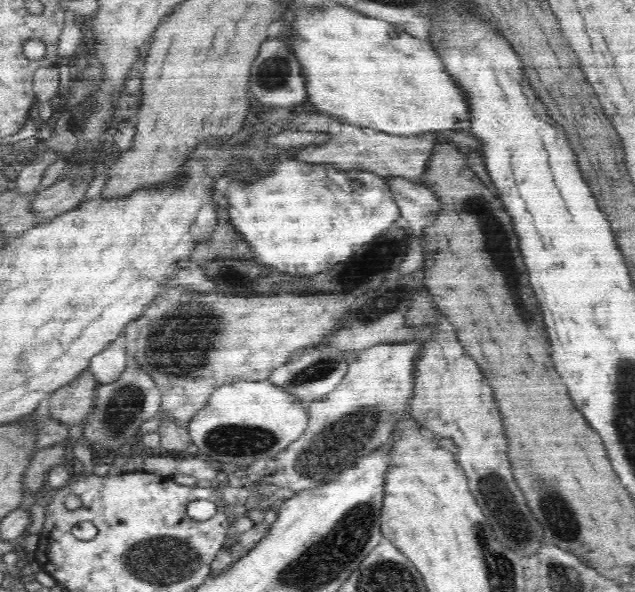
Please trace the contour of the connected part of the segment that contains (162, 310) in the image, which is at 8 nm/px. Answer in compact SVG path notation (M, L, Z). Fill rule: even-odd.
M166 291L150 299L141 315L124 327L125 341L121 342L127 353L135 355L141 368L154 380L161 403L156 413L132 432L136 432L136 437L140 439L146 433L157 431L166 421L184 427L192 415L205 405L212 387L240 380L266 380L272 369L291 360L292 352L317 347L324 333L328 334L335 327L334 319L346 309L344 303L344 299L334 295L296 297L290 291L282 291L272 297L224 297L218 293Z

